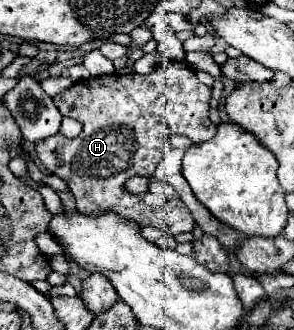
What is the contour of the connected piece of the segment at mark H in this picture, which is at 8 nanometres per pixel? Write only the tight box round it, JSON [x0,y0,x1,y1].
[34,61,216,235]

